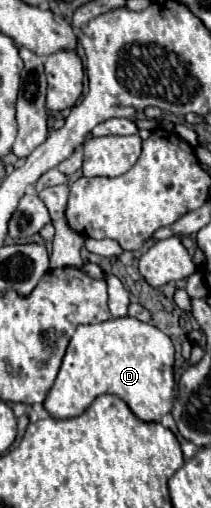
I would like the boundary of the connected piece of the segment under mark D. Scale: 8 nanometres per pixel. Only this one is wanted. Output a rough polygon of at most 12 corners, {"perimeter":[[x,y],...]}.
{"perimeter":[[124,316],[78,326],[44,400],[80,416],[122,398],[142,422],[174,402],[172,340]]}

